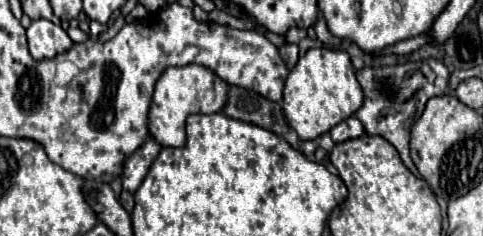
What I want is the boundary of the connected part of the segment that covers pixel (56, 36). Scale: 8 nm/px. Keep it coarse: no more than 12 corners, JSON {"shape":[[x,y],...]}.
{"shape":[[34,20],[28,48],[34,60],[56,58],[74,42],[50,20]]}

